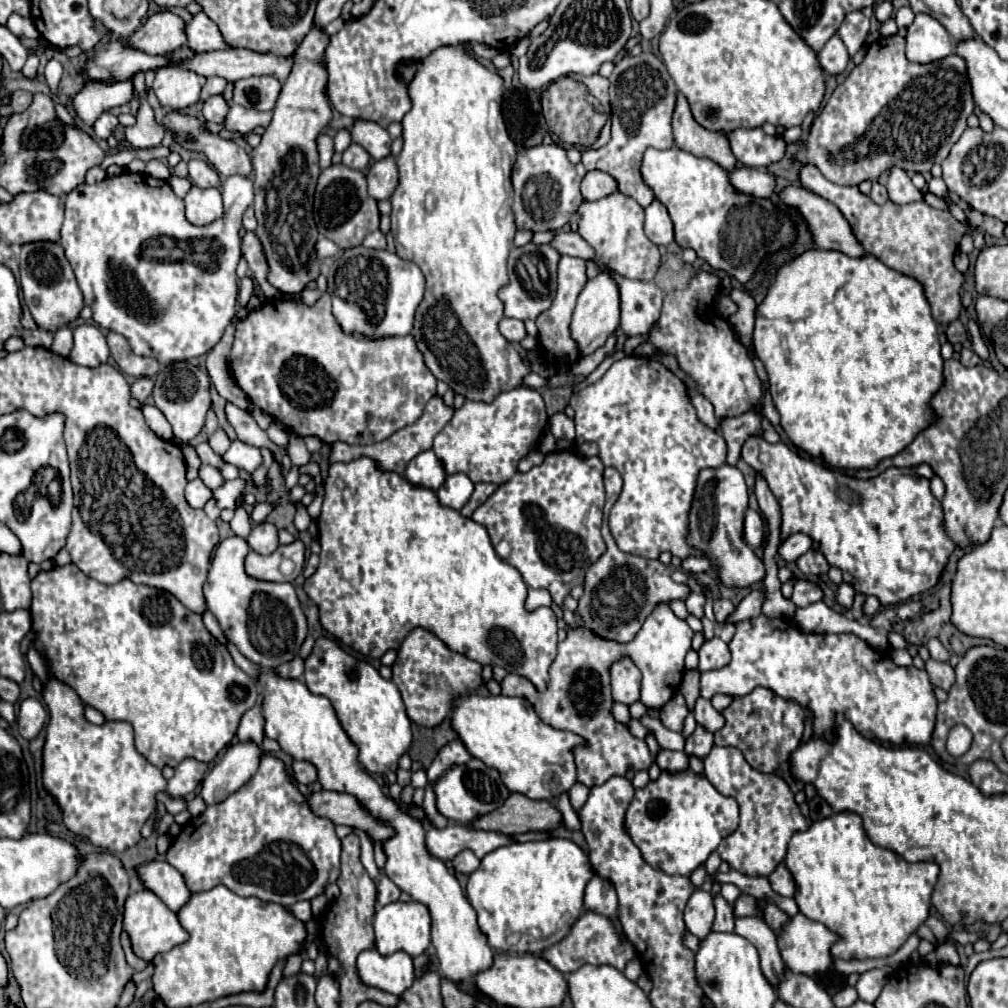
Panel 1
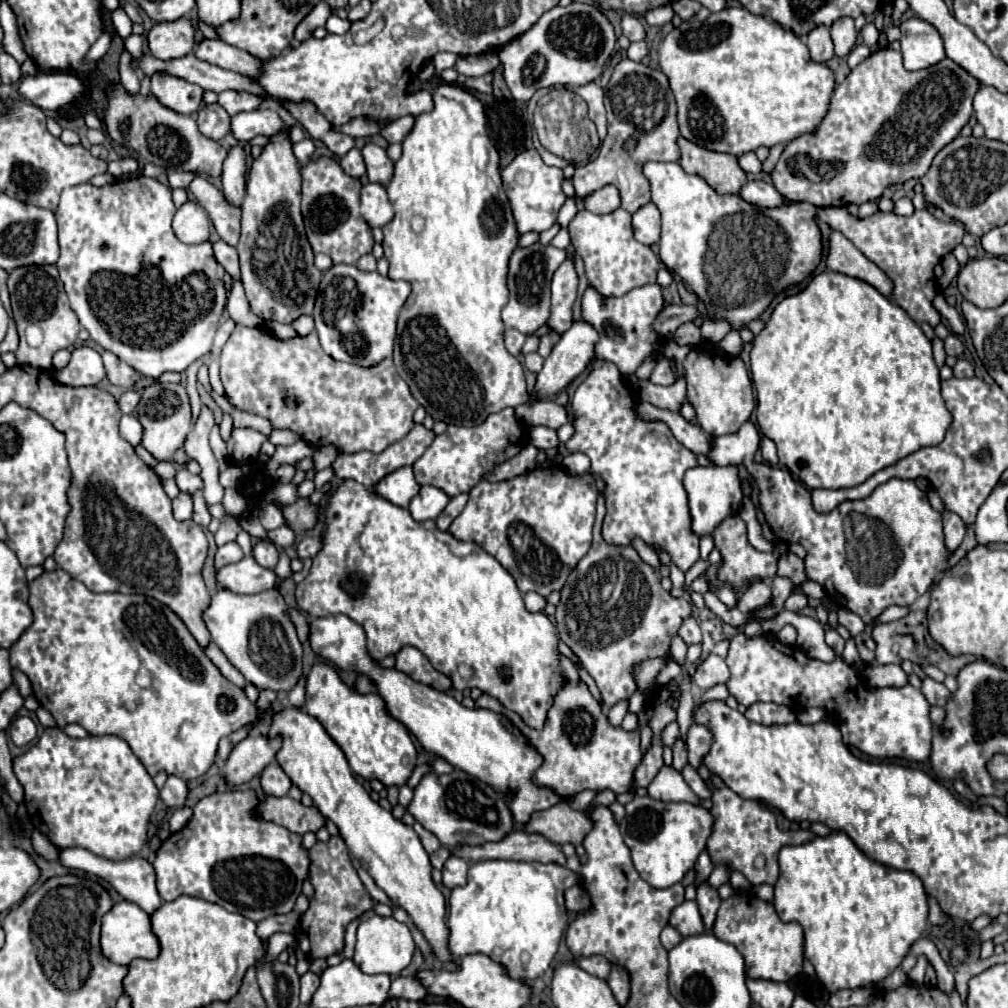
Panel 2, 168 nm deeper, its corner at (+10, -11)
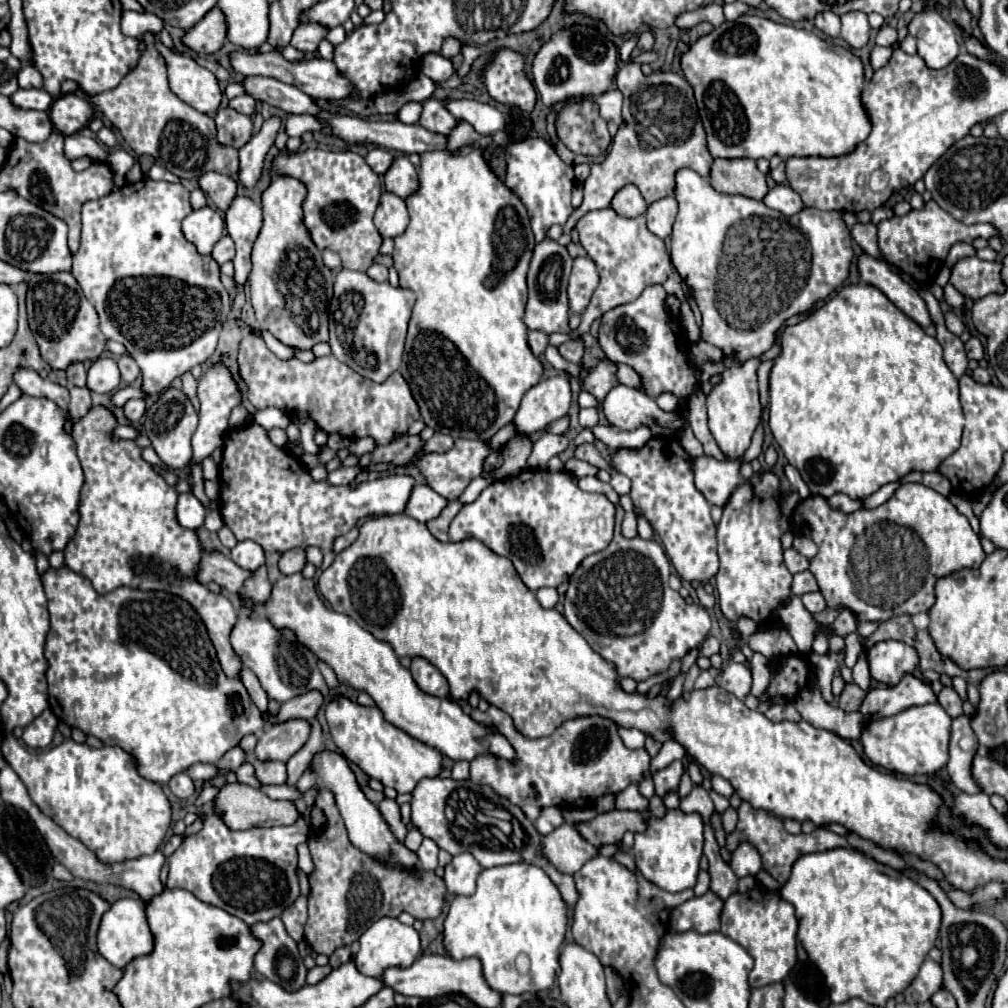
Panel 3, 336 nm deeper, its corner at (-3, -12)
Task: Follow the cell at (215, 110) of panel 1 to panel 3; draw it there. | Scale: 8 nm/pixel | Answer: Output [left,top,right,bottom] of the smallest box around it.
[214,107,252,149]

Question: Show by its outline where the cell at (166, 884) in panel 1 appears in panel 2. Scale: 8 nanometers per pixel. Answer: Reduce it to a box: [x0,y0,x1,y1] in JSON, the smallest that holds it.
[59,848,161,914]

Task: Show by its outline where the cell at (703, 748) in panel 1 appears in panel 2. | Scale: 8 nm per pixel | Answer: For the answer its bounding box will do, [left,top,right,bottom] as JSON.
[683,766,711,800]

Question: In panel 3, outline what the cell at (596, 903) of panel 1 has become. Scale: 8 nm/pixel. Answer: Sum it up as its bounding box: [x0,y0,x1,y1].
[410,777,578,909]

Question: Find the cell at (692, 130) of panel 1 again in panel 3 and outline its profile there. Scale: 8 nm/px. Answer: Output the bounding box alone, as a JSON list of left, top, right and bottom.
[708,159,768,199]

